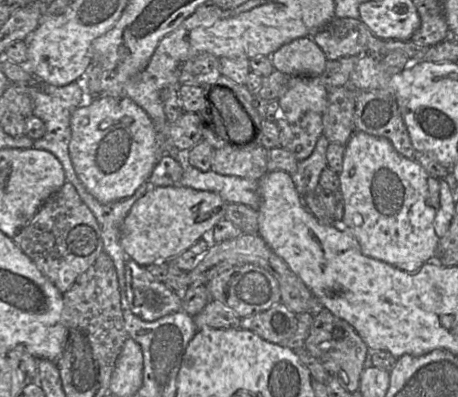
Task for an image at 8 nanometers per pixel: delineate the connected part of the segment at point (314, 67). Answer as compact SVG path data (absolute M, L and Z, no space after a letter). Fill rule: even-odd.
M311 37L295 39L270 56L272 65L290 78L316 77L323 73L327 59Z

